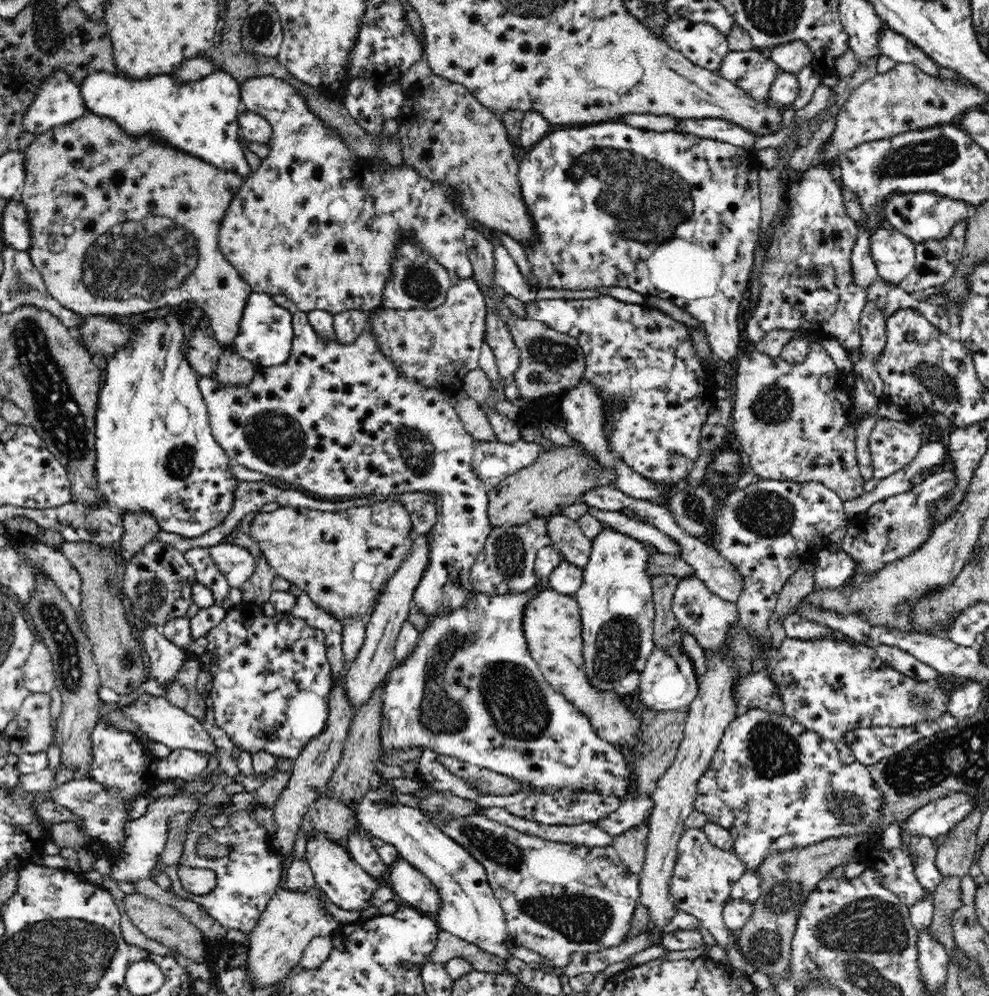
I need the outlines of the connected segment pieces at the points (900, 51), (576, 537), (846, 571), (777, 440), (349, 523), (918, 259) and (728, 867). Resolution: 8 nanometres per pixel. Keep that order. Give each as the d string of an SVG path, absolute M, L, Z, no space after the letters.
M883 23L879 42L879 54L891 58L896 63L914 64L922 72L931 77L940 78L938 64L926 56L922 49L910 44L902 34L894 32L886 23Z
M553 514L547 517L546 533L550 535L551 546L561 553L562 560L582 568L586 566L592 550L592 541L584 534L577 521L563 514Z
M826 550L811 568L814 572L815 586L834 590L835 587L843 586L843 582L855 577L854 569L857 562L852 560L842 550Z
M818 340L810 342L810 350L801 363L789 363L781 356L770 357L756 350L747 351L738 359L733 406L734 434L745 463L758 479L822 483L843 501L862 496L865 479L862 478L855 451L856 416L852 407L852 388L846 383L845 375Z
M376 500L338 512L281 506L269 513L251 516L249 533L257 548L279 577L306 591L308 596L342 623L347 615L357 615L367 622L374 612L387 580L408 558L414 544L413 524L409 512L397 500Z
M960 220L951 234L941 240L928 239L915 244L915 267L898 283L902 290L912 294L948 282L964 256L967 222Z
M688 827L677 844L674 874L670 878L670 896L676 909L698 918L698 921L714 936L716 944L709 947L706 956L716 962L729 963L726 948L734 944L734 935L724 926L722 912L732 886L748 872L734 849L722 850L712 845L700 827Z

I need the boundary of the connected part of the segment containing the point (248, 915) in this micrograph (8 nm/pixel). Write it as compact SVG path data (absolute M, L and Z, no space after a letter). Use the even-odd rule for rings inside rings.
M257 803L251 811L238 810L235 812L226 828L215 829L212 827L210 819L215 815L206 816L206 818L194 822L194 828L188 830L184 854L181 855L177 864L164 868L164 873L171 880L171 889L168 888L168 891L202 904L206 908L206 912L228 930L240 930L246 934L250 934L254 930L262 912L266 910L270 898L276 894L279 888L282 888L284 872L289 862L286 858L282 858L277 850L273 849L270 833L260 825L260 822L257 822L256 814L253 812L258 806L261 804ZM204 834L211 836L218 844L230 846L230 852L220 858L200 857L196 853L196 844L198 844L198 838ZM178 866L213 870L217 876L217 886L208 894L203 895L194 894L184 889L180 875L178 875Z

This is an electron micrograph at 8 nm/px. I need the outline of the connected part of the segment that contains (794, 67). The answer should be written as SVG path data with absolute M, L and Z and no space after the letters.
M801 40L788 42L776 48L770 48L766 52L768 57L776 63L784 72L798 74L802 68L810 65L814 56L810 52L808 45Z

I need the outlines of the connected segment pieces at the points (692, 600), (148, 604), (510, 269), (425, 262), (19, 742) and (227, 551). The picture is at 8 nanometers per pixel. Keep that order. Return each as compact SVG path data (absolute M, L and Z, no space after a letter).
M688 575L678 581L671 600L671 611L681 628L691 634L706 651L718 651L719 647L726 647L727 627L739 620L738 607L734 602L716 596L696 575Z
M156 540L130 558L122 580L123 590L130 599L130 610L137 622L150 623L160 629L168 619L186 617L186 611L193 603L191 588L196 582L195 568L184 553L172 544Z
M502 245L494 247L494 264L494 281L507 294L511 294L526 305L536 301L537 288L526 281L518 266Z
M412 235L399 236L394 248L394 262L390 264L390 275L384 286L382 307L392 310L438 309L447 298L448 289L452 286L449 271Z
M31 693L25 699L15 719L18 722L18 731L15 737L9 740L11 754L19 756L22 753L41 753L52 746L55 740L55 720L50 715L50 694Z
M227 541L208 547L207 552L214 565L218 565L218 569L224 573L231 588L240 588L256 570L257 555L238 544Z

